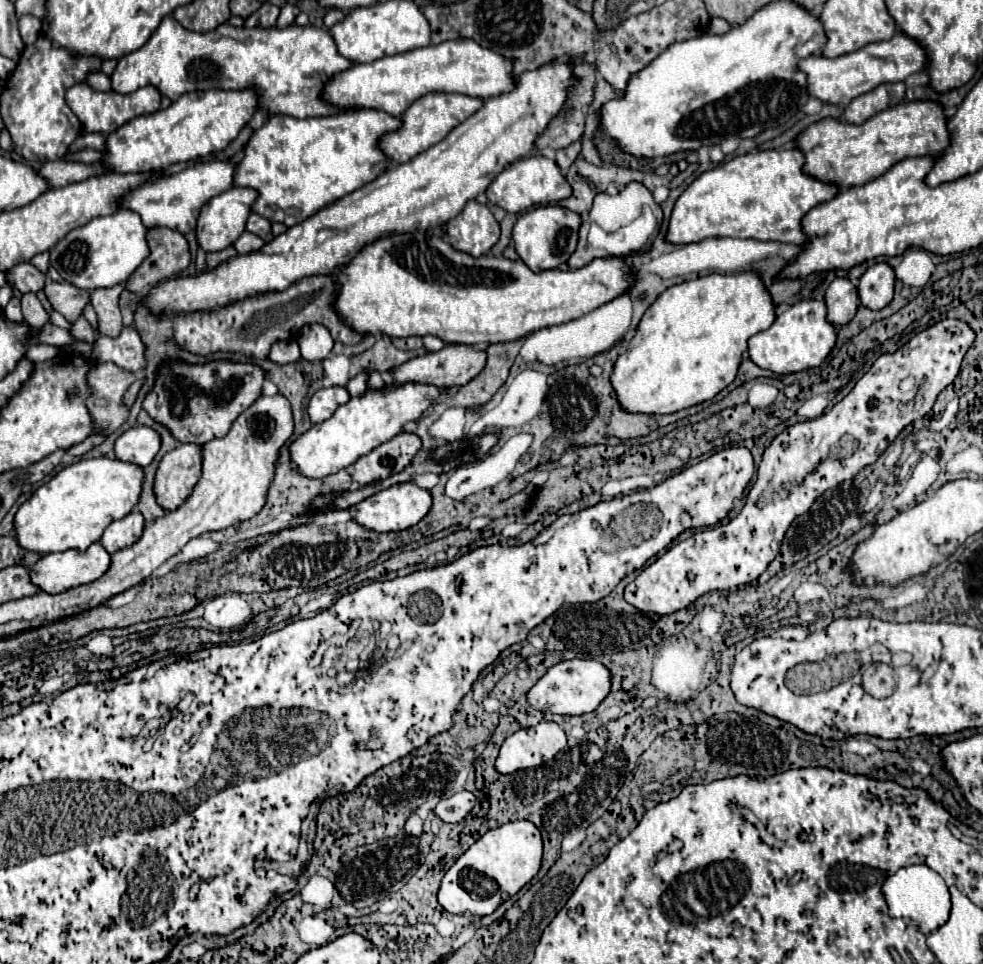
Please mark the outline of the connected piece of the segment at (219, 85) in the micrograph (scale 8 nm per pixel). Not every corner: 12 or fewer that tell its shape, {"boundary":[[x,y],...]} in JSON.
{"boundary":[[165,16],[111,86],[257,92],[307,118],[353,68],[327,28],[185,30]]}

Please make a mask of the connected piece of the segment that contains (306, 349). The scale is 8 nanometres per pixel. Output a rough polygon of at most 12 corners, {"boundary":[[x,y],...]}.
{"boundary":[[321,324],[303,326],[299,346],[305,360],[323,360],[333,348]]}

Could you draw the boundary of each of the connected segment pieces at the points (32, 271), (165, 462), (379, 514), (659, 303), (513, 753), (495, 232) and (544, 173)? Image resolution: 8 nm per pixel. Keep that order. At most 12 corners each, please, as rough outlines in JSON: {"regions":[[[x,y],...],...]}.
{"regions":[[[29,262],[17,264],[7,278],[19,292],[39,292],[47,276]],[[179,444],[157,468],[155,496],[179,508],[201,476],[201,446]],[[411,482],[393,484],[357,506],[367,530],[399,532],[431,508],[431,494]],[[757,272],[667,288],[611,384],[629,412],[713,400],[775,320]],[[555,722],[511,734],[499,774],[535,768],[567,746]],[[469,200],[447,222],[455,250],[479,258],[499,240],[499,222]],[[531,154],[487,188],[507,212],[569,198],[555,160]]]}

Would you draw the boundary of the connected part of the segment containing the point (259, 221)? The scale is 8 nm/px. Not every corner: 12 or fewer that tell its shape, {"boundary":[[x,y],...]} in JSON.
{"boundary":[[255,214],[247,220],[247,230],[265,242],[274,238],[271,222]]}

